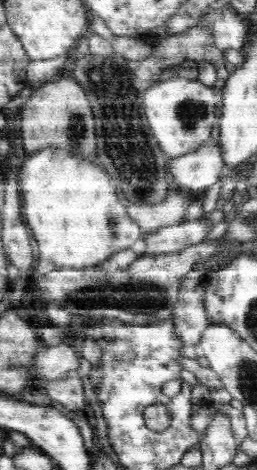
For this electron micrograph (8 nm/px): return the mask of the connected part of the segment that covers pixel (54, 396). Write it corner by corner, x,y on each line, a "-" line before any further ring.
76,370
66,372
60,379
48,381
45,384
45,389
47,396
53,401
53,405
67,412
85,412
88,408
82,379

